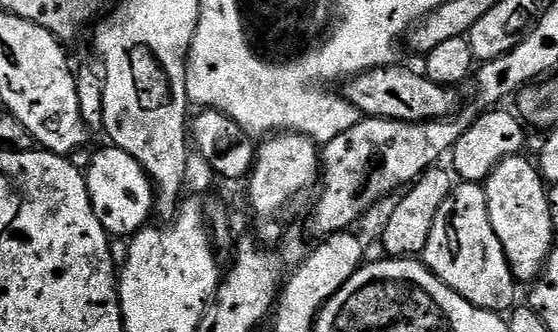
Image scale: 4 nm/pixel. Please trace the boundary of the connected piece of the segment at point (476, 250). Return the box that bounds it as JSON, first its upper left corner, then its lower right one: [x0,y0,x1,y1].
[423,182,518,312]

